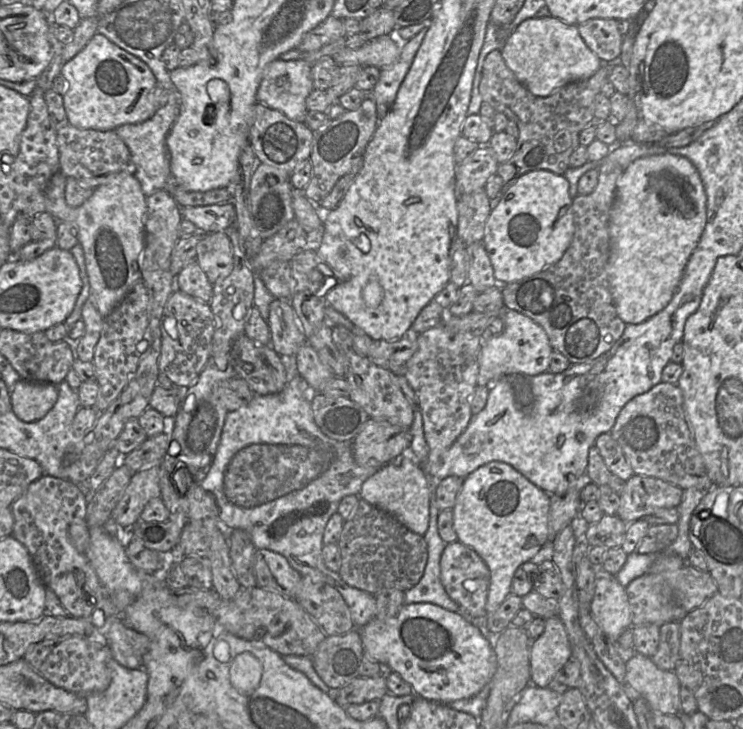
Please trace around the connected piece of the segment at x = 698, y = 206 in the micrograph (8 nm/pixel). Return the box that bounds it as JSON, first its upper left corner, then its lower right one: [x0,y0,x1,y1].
[607,154,707,324]

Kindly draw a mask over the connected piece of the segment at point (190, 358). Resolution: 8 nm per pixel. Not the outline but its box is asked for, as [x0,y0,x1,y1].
[159,290,215,386]

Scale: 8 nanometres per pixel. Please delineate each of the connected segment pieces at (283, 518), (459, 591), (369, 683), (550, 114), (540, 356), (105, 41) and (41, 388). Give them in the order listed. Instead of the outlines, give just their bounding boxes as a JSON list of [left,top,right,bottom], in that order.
[[200,355,380,629],[440,541,490,617],[333,674,387,707],[479,50,609,193],[477,309,553,386],[60,33,159,131],[11,379,58,422]]

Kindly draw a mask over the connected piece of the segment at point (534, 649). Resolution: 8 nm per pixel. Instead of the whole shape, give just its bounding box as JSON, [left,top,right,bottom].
[531,616,571,688]

